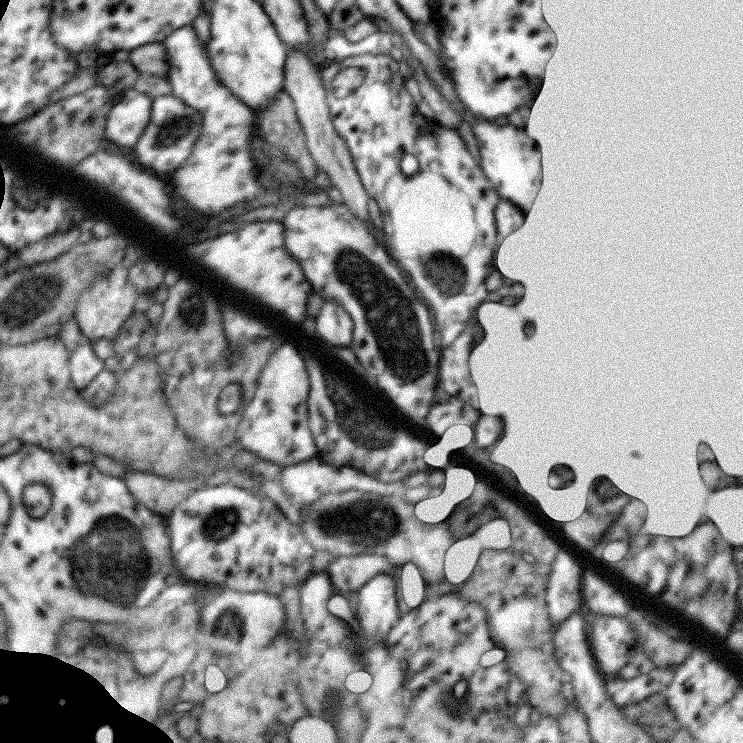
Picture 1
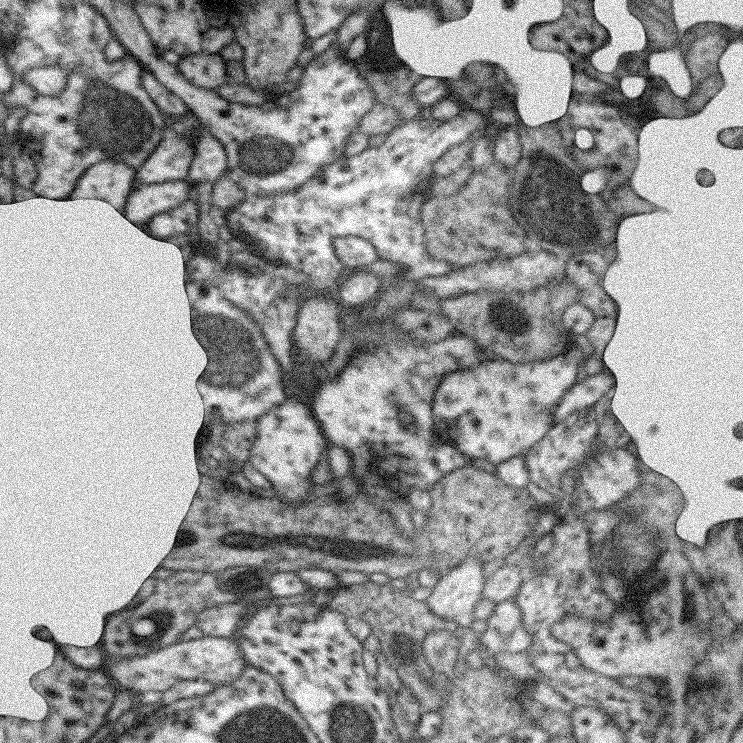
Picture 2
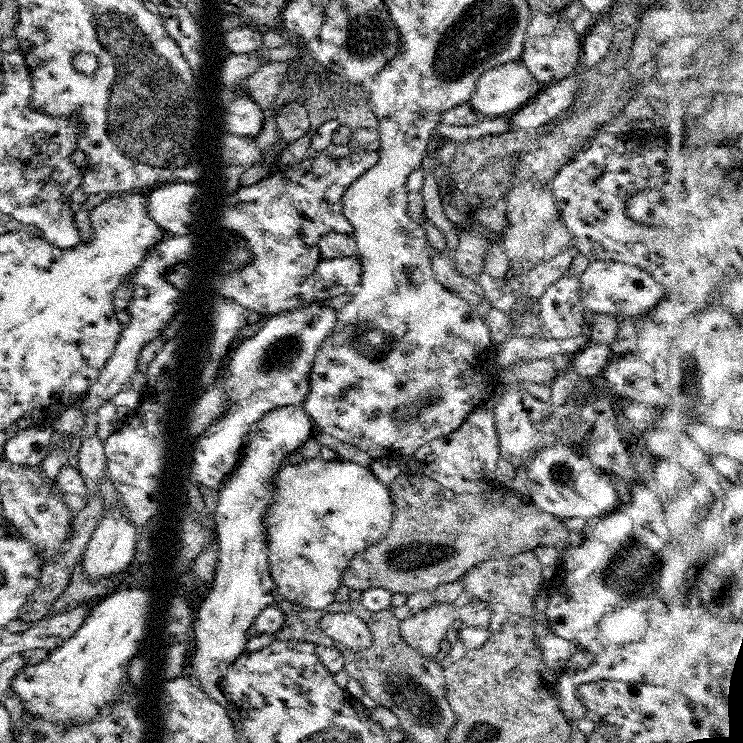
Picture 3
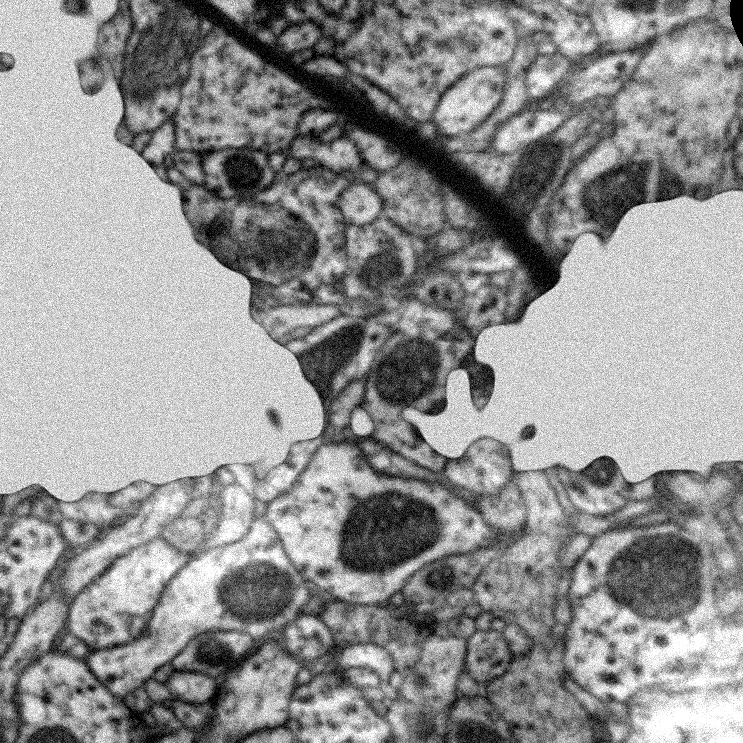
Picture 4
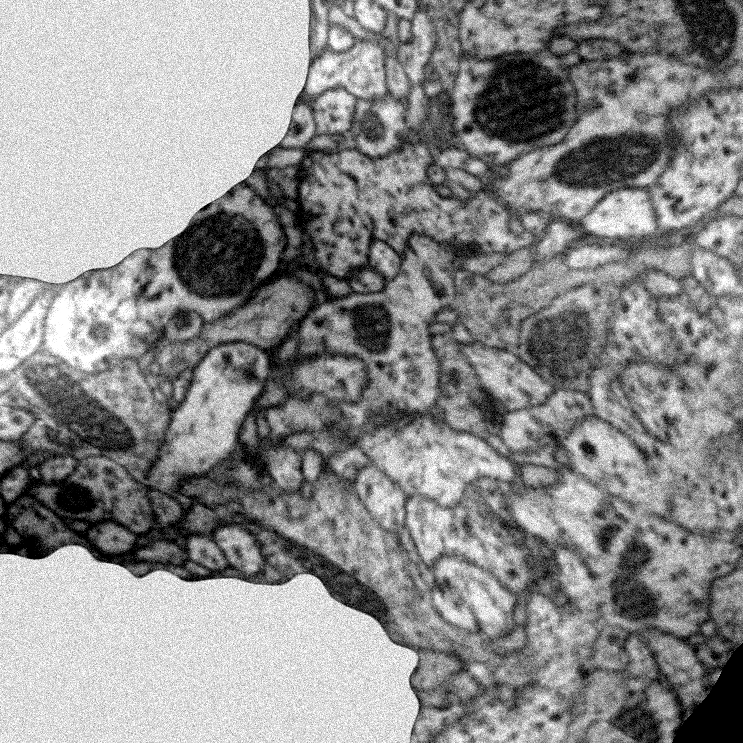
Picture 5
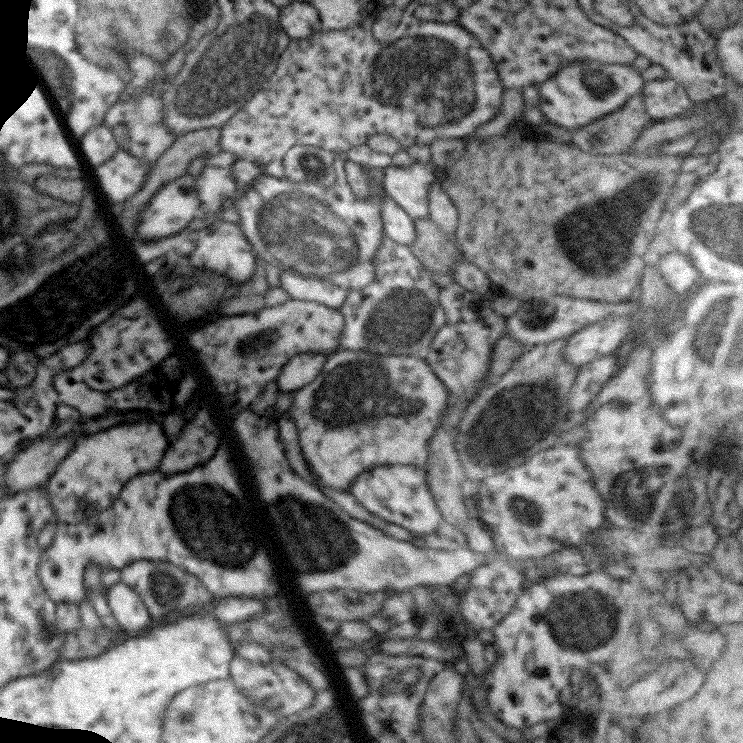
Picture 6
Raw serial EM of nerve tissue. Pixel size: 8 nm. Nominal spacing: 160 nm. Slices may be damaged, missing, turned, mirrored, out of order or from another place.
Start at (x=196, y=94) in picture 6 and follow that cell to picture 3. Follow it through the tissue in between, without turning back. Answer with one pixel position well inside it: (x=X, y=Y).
(x=182, y=6)

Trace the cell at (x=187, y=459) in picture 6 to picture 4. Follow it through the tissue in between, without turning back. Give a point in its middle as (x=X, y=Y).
(x=237, y=508)

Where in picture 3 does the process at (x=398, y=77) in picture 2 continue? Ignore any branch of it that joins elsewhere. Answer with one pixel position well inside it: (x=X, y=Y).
(x=351, y=37)

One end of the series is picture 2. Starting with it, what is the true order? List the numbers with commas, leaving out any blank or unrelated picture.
2, 5, 3, 1, 4, 6

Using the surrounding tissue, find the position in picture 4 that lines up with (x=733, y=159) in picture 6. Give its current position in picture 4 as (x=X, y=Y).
(x=622, y=116)

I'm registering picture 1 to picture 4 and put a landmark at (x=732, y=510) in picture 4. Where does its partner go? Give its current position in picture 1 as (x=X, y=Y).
(x=149, y=651)

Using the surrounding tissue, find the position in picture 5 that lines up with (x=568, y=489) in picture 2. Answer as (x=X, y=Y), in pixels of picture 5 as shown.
(x=447, y=587)

